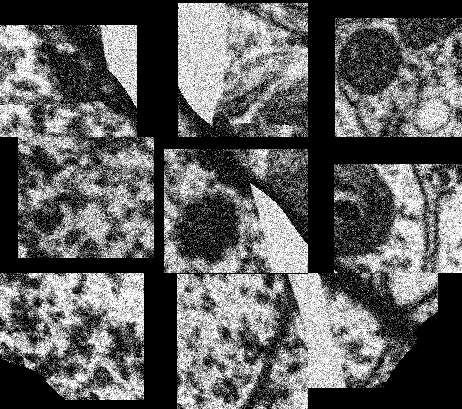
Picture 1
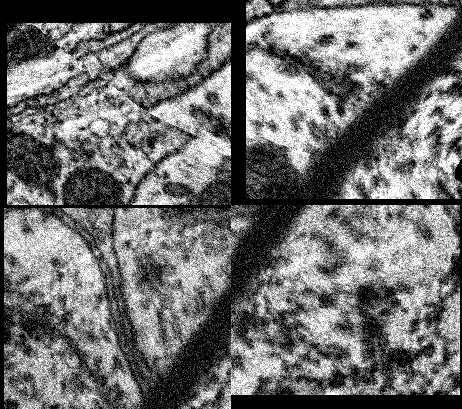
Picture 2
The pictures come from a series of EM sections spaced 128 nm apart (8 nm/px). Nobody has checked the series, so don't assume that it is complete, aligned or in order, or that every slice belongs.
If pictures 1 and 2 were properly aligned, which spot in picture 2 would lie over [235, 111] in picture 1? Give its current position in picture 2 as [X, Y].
[195, 264]

